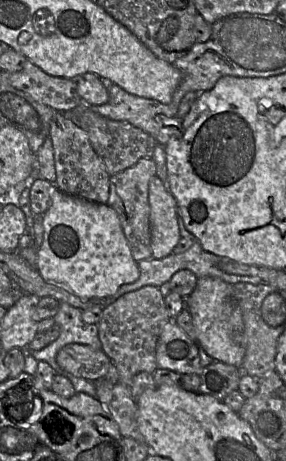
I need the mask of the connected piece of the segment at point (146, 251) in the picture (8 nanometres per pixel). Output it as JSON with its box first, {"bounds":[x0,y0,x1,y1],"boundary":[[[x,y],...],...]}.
{"bounds":[107,157,156,262],"boundary":[[[145,157],[132,167],[110,177],[110,194],[107,204],[118,214],[132,256],[137,262],[153,259],[148,195],[149,182],[154,176],[156,176],[156,163],[152,157]]]}

